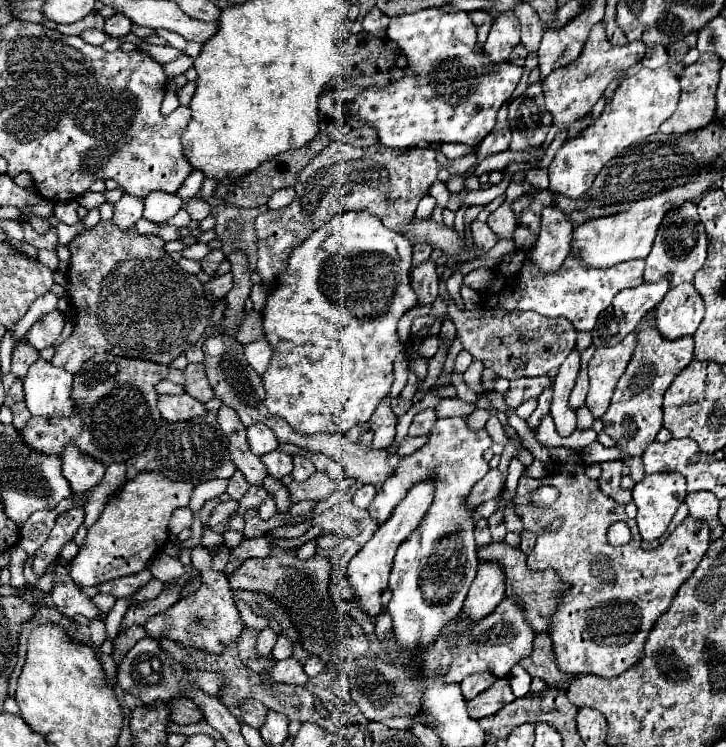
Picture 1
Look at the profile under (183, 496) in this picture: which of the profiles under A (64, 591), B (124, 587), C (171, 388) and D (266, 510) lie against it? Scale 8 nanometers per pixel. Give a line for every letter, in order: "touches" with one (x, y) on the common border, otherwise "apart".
A: touches (71, 577)
B: touches (122, 576)
C: apart
D: apart

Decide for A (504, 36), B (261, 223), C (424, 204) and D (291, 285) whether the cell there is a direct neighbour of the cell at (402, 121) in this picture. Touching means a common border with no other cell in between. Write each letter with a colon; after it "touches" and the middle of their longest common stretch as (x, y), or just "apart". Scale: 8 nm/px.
A: touches (492, 61)
B: touches (396, 148)
C: apart
D: apart

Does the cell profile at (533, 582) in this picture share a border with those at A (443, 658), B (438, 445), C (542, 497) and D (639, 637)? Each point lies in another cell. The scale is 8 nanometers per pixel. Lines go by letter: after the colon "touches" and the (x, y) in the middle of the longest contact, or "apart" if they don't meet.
A: touches (522, 611)
B: touches (477, 555)
C: apart
D: touches (560, 579)

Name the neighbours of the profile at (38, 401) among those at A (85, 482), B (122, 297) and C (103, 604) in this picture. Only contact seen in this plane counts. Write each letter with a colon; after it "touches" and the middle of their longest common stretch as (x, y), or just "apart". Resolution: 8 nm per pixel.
A: apart
B: touches (60, 367)
C: apart

